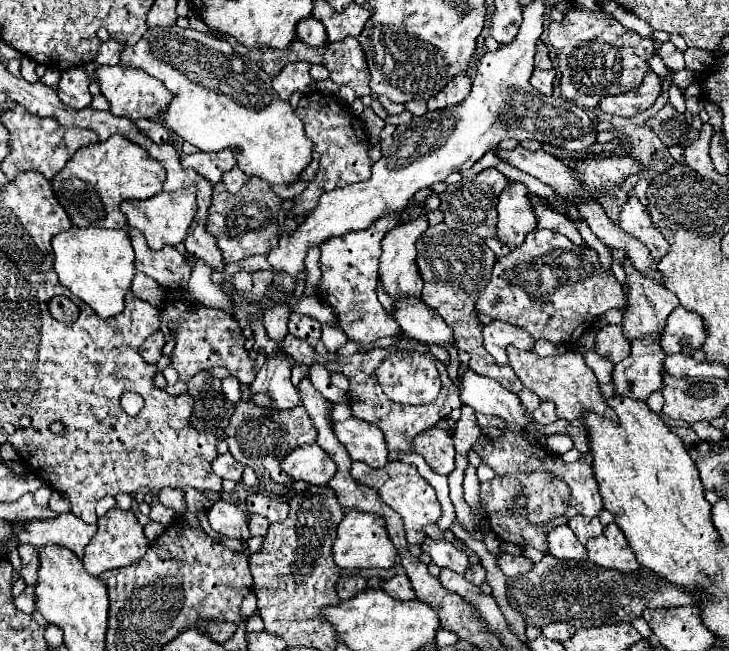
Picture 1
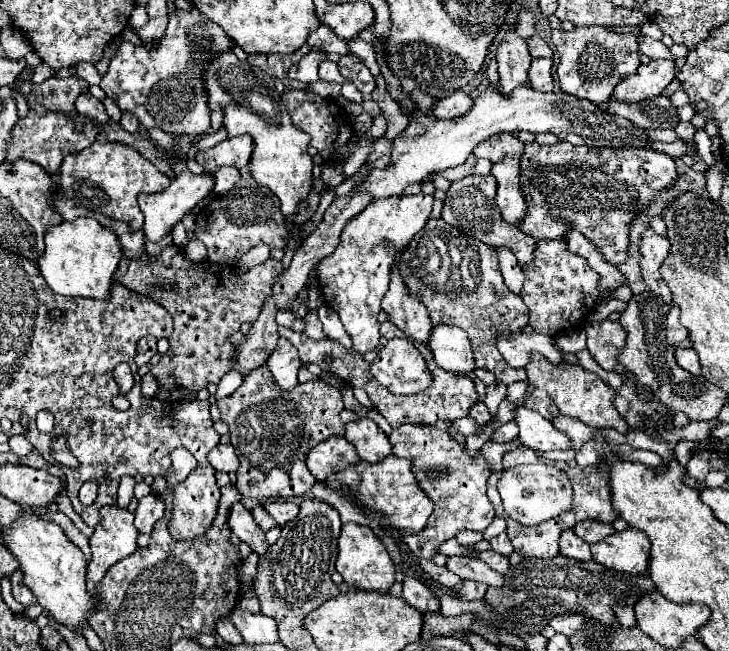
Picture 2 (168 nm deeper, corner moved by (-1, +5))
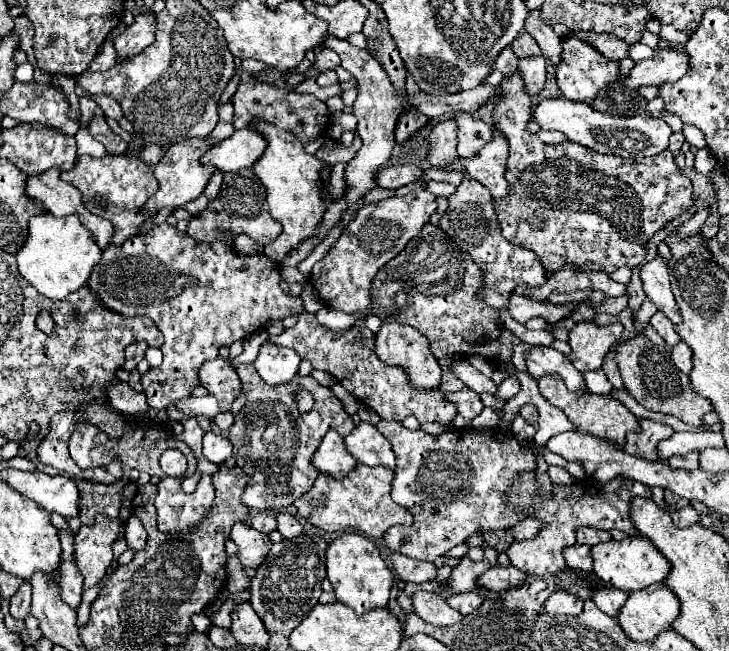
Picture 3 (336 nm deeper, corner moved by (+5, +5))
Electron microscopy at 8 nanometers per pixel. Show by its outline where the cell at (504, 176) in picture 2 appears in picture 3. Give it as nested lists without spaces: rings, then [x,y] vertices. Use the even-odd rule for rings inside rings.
[[[496,131],[494,139],[474,159],[464,159],[462,165],[468,177],[480,181],[484,187],[490,189],[492,199],[502,199],[508,191],[508,181],[504,179],[506,157],[508,157],[508,143]]]

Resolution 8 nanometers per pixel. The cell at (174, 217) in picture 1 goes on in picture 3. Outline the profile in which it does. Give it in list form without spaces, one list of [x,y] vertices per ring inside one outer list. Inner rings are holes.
[[[192,137],[186,139],[182,143],[174,143],[164,157],[160,159],[160,163],[154,167],[154,177],[160,183],[160,189],[154,193],[154,197],[144,205],[144,209],[154,209],[160,211],[164,207],[184,207],[188,201],[194,201],[196,197],[200,197],[204,193],[204,187],[210,179],[210,175],[214,173],[214,169],[210,165],[200,165],[200,157],[210,149],[212,145],[208,145],[202,137]]]

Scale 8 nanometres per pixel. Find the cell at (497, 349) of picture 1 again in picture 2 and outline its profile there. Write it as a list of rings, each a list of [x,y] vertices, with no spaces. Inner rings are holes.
[[[522,333],[522,335],[502,335],[498,339],[498,349],[510,367],[522,369],[530,363],[532,353],[540,353],[550,363],[560,365],[566,363],[560,349],[554,347],[552,337],[540,333]]]

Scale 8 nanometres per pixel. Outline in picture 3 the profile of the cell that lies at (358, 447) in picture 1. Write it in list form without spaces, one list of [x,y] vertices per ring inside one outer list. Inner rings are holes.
[[[358,423],[352,433],[344,437],[344,443],[346,451],[364,465],[384,465],[392,469],[396,467],[388,439],[370,423]]]

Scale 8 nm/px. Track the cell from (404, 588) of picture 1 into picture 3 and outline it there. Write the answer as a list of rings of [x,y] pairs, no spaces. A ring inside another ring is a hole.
[[[416,591],[412,595],[414,613],[420,615],[426,623],[432,623],[436,627],[448,627],[462,619],[458,611],[454,611],[440,595],[428,593],[428,591]]]

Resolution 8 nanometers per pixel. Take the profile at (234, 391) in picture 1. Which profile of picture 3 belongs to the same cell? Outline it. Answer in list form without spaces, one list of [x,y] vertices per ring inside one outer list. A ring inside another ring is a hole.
[[[204,395],[204,397],[188,397],[188,399],[182,399],[182,401],[176,401],[176,407],[192,417],[192,415],[208,415],[208,417],[214,417],[222,411],[218,399],[214,395]]]

